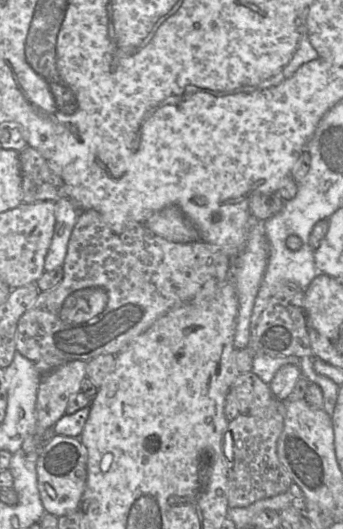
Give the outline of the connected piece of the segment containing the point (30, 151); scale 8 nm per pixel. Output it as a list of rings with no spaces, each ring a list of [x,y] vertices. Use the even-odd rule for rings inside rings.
[[[29,146],[19,152],[19,156],[22,175],[22,199],[24,203],[37,203],[42,201],[56,202],[61,198],[68,197],[66,193],[66,185],[62,177],[51,168],[46,158]]]

